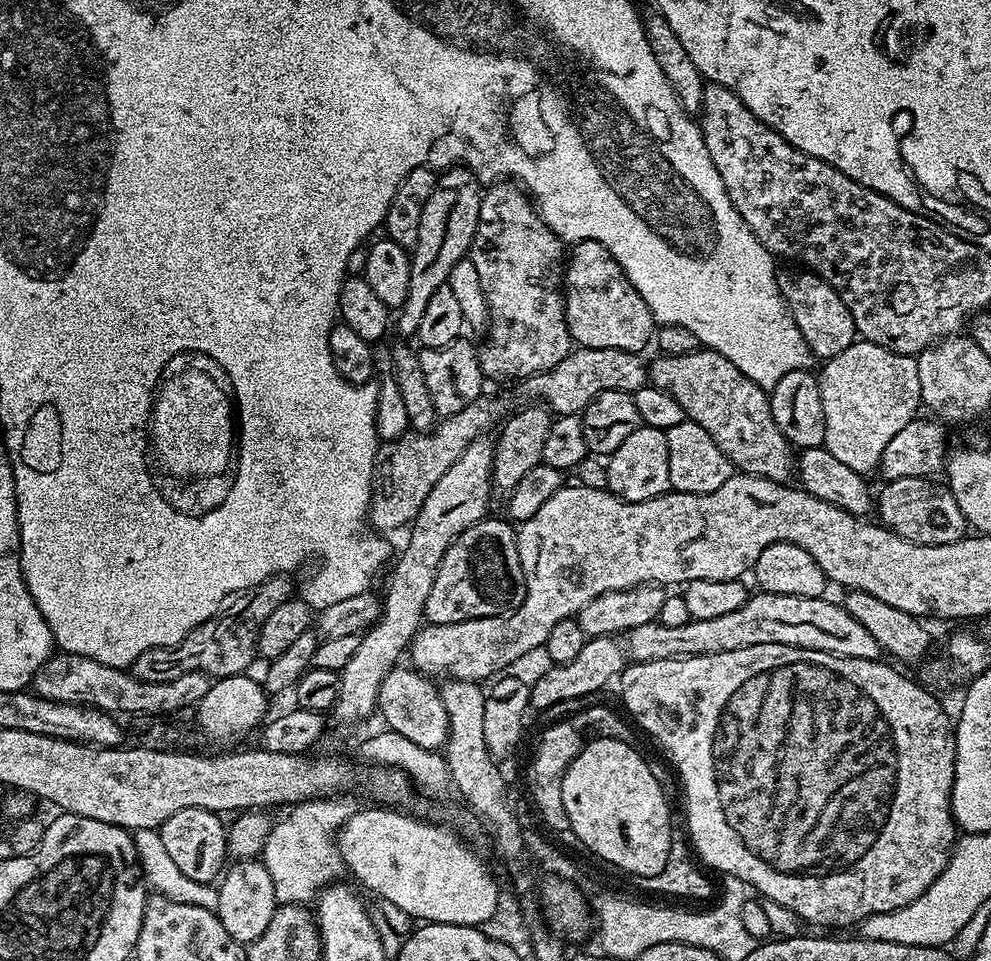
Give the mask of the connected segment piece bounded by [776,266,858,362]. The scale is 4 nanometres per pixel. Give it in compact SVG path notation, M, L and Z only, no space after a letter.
M800 266L788 267L792 268L786 269L785 272L783 269L776 277L780 296L788 308L788 313L794 318L806 346L812 351L813 357L824 362L828 361L858 340L854 318L850 318L846 302L842 302L840 295L822 277Z

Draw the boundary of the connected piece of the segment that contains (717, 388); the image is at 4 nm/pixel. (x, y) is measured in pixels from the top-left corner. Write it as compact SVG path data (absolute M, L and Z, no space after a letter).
M711 350L657 357L650 364L651 383L669 392L678 406L682 406L685 417L714 438L733 469L745 476L761 476L779 484L791 481L791 476L793 479L794 449L774 422L772 402L765 389L746 378L734 362Z

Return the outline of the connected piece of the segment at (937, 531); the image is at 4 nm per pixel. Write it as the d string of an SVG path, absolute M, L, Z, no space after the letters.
M911 476L887 481L875 501L874 508L880 516L879 523L894 534L922 546L938 546L964 539L969 531L968 519L962 514L954 494L947 483L927 476Z

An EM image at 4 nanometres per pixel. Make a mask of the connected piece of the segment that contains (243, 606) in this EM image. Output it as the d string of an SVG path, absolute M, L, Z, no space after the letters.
M284 574L263 580L255 588L239 593L223 611L190 630L190 634L174 647L146 650L146 654L136 660L134 675L146 682L170 682L191 672L205 672L213 678L236 678L247 673L244 671L258 656L256 643L262 622L266 622L266 618L270 618L270 614L274 614L274 610L293 595L292 584L288 580L291 579Z

